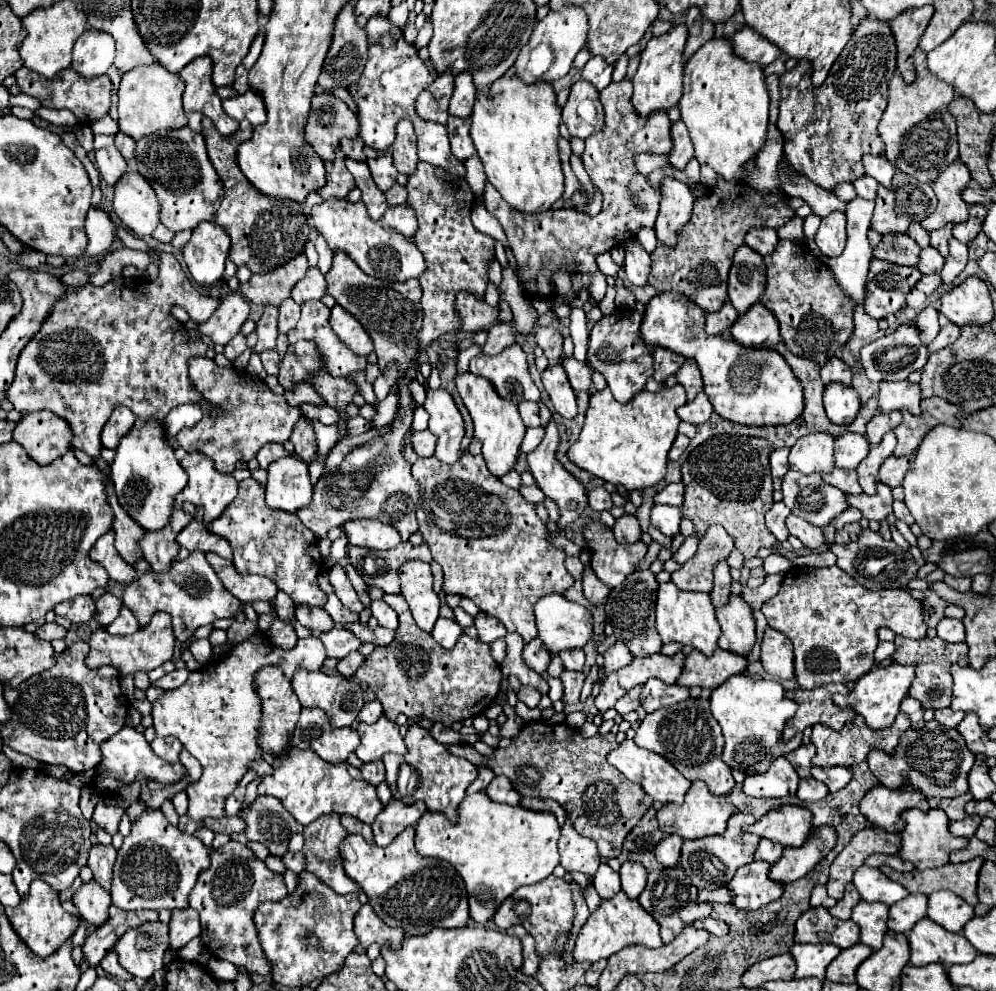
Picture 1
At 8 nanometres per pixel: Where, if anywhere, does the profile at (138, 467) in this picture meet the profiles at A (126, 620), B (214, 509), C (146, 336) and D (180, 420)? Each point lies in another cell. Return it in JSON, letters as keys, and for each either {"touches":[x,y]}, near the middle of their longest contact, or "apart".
{"A":"apart","B":{"touches":[187,480]},"C":{"touches":[151,417]},"D":{"touches":[165,429]}}

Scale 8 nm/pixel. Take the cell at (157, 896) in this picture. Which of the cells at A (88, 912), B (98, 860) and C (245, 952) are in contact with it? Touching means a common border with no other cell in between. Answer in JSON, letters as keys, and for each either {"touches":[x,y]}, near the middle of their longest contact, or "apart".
{"A":{"touches":[110,897]},"B":{"touches":[112,871]},"C":{"touches":[198,875]}}

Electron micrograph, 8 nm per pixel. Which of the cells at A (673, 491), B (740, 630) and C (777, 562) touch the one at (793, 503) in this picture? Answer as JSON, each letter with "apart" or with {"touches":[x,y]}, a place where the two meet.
{"A":"apart","B":"apart","C":"apart"}

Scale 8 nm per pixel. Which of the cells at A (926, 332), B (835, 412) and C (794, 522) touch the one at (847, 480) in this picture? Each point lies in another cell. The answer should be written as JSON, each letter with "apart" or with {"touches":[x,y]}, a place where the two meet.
{"A":"apart","B":"apart","C":"apart"}

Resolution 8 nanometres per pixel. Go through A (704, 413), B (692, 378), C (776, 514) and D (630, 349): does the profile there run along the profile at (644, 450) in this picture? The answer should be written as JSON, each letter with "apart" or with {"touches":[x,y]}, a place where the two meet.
{"A":{"touches":[677,412]},"B":{"touches":[683,389]},"C":"apart","D":{"touches":[620,401]}}

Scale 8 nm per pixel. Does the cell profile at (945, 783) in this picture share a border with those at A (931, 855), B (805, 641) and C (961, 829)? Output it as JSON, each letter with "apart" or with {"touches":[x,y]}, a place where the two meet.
{"A":{"touches":[945,813]},"B":"apart","C":{"touches":[958,819]}}

